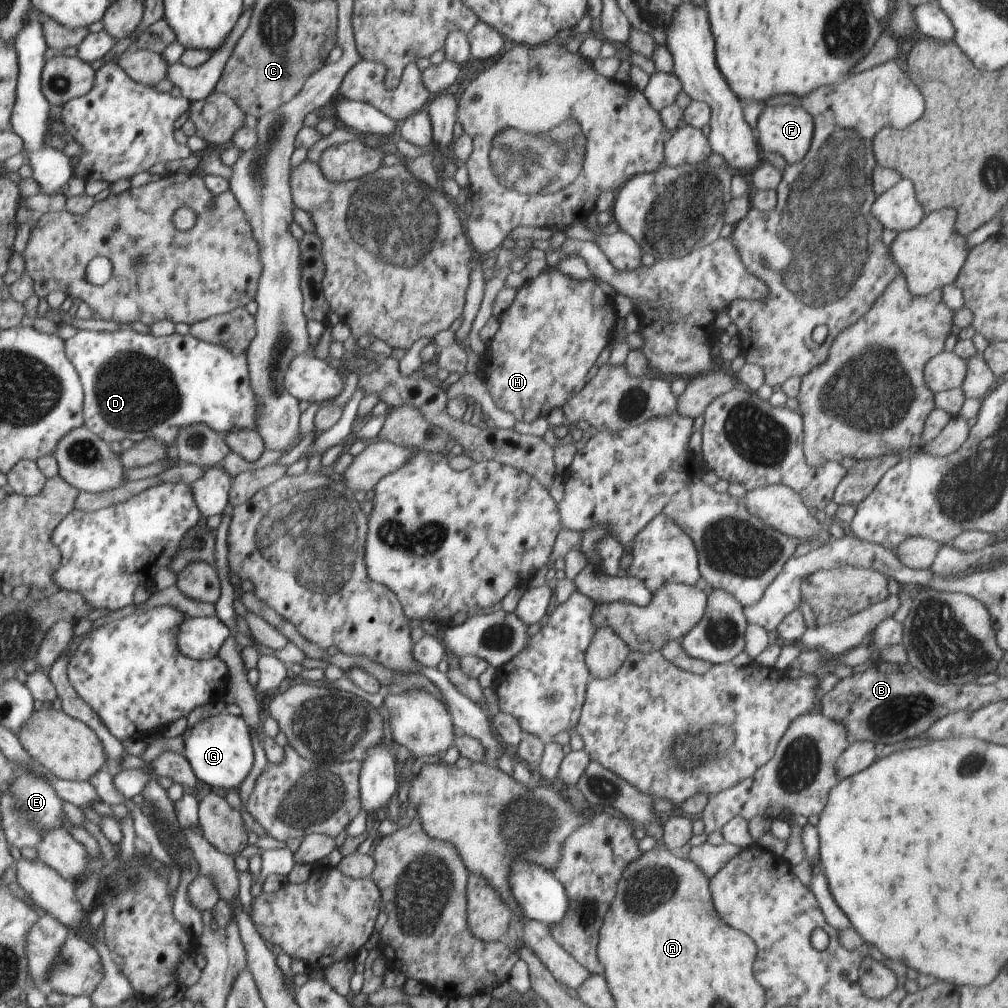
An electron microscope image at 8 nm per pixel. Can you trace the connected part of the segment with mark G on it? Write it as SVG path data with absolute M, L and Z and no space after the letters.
M222 712L219 715L198 720L182 734L184 752L196 778L212 788L238 788L254 766L254 746L250 738L250 730L242 716L229 715Z

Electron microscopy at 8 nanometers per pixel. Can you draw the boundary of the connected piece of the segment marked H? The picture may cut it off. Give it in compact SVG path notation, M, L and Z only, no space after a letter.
M544 270L538 277L530 279L518 288L516 298L512 302L512 305L499 317L500 327L494 337L486 342L486 350L479 356L480 366L478 366L476 374L479 377L483 377L484 386L488 388L490 396L492 396L492 400L494 400L498 408L510 412L518 422L534 422L538 418L546 417L552 410L562 408L570 398L574 398L586 386L588 372L596 364L600 352L604 350L614 336L613 332L617 320L618 316L613 300L602 292L596 280L594 282L592 280L578 280L558 270Z

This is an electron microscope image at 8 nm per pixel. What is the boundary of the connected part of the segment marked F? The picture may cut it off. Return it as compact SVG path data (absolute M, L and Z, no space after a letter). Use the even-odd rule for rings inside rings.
M798 102L788 105L766 105L758 117L755 131L757 142L761 144L766 155L774 152L780 154L787 165L796 164L810 150L812 136L814 136L814 119Z

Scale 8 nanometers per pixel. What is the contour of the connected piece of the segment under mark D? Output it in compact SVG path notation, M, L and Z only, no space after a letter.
M121 325L116 331L94 331L80 329L74 336L65 341L65 352L70 354L70 358L74 358L74 366L78 366L78 370L82 370L82 382L86 382L86 418L84 425L92 434L96 434L98 438L112 444L112 442L120 442L126 438L132 442L139 443L146 438L154 438L172 449L178 438L178 432L184 426L194 426L194 424L206 424L208 428L212 428L214 432L224 435L232 430L256 430L258 428L258 416L262 410L262 404L258 402L256 394L253 391L252 375L249 371L249 361L247 352L240 356L232 354L224 345L214 344L211 341L203 341L192 336L191 333L180 335L178 333L168 334L168 336L154 335L151 329L140 328L139 326Z

